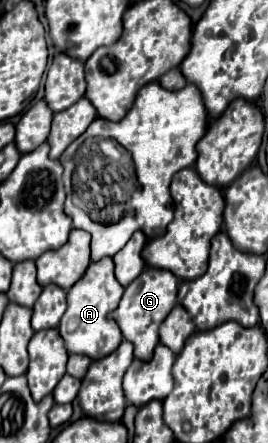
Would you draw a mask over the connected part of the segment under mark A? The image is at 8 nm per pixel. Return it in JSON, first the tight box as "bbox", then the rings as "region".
{"bbox":[60,257,124,359],"region":[[[112,257],[90,263],[80,281],[76,281],[68,291],[68,309],[60,321],[60,335],[66,341],[68,353],[82,353],[90,359],[102,359],[110,355],[122,343],[122,331],[112,317],[112,311],[122,299],[124,287],[114,277]]]}

